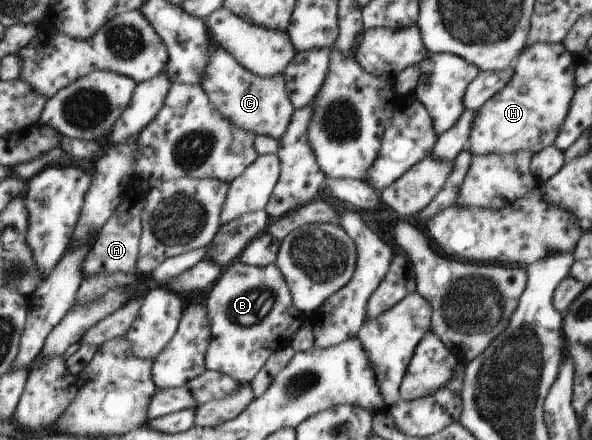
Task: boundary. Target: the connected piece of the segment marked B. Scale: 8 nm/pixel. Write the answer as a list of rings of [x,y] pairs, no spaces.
[[[238,259],[223,271],[214,289],[208,293],[204,307],[206,307],[206,315],[210,321],[210,341],[208,341],[205,354],[206,370],[218,371],[242,384],[250,384],[258,371],[264,367],[268,357],[290,344],[300,324],[308,319],[294,307],[284,275],[280,273],[280,269],[275,264],[256,267],[244,265]]]

